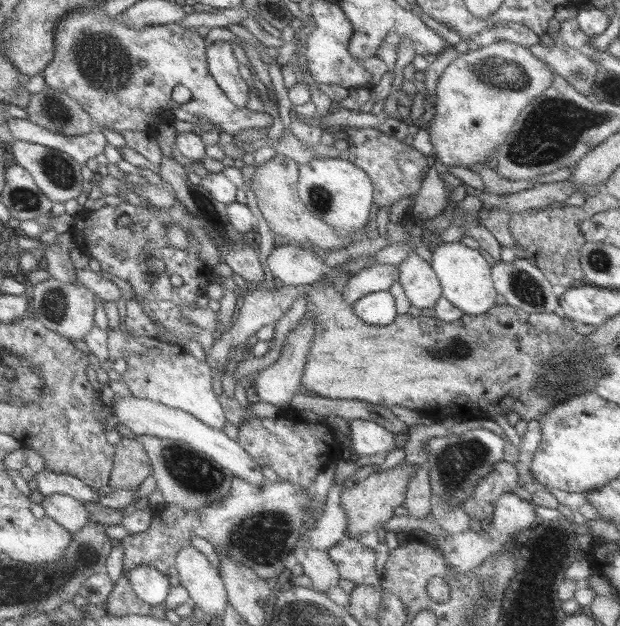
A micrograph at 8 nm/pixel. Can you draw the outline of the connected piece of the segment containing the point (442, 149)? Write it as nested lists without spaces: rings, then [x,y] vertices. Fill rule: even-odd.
[[[495,41],[475,51],[461,49],[460,55],[453,60],[437,80],[434,95],[437,97],[435,117],[428,123],[430,142],[438,166],[465,167],[484,163],[487,156],[493,160],[497,150],[508,139],[513,125],[521,111],[537,96],[541,96],[552,83],[553,75],[544,61],[539,60],[528,48],[509,41]]]

